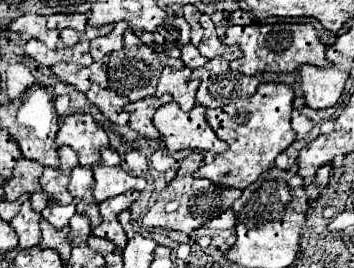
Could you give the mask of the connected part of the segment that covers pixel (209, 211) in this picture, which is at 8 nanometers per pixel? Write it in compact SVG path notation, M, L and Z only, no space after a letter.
M191 153L185 161L181 161L181 167L177 171L177 177L161 191L159 199L155 201L155 205L145 213L143 225L191 233L193 229L201 227L203 223L219 217L223 211L227 211L233 205L235 199L241 197L241 189L221 187L221 185L215 185L209 179L195 179L193 173L201 167L201 161L203 161L203 155L201 153Z

